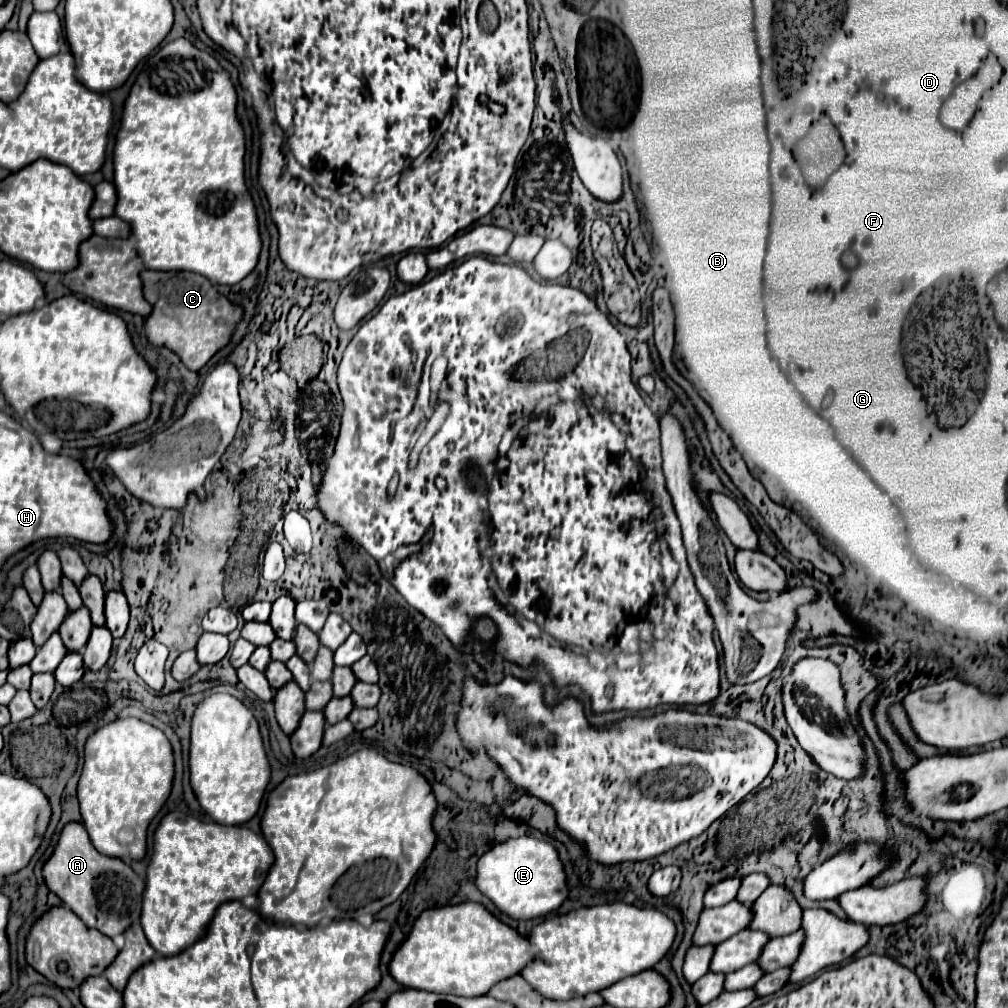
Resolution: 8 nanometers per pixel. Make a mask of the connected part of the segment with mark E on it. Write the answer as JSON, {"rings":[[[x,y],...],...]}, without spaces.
{"rings":[[[534,837],[508,839],[484,853],[484,857],[478,861],[476,885],[502,913],[514,919],[544,917],[560,909],[570,893],[564,865],[556,847],[544,839]]]}

